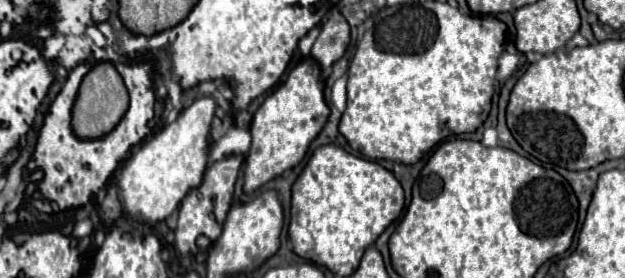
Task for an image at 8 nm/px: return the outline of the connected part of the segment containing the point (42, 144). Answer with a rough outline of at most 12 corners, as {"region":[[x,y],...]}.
{"region":[[93,62],[51,104],[27,172],[59,208],[83,206],[149,132],[153,62],[119,64],[129,90],[121,122],[95,140],[71,110]]}

